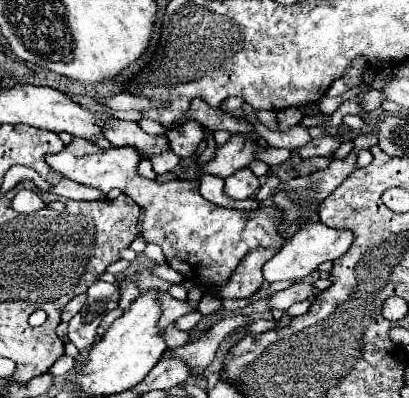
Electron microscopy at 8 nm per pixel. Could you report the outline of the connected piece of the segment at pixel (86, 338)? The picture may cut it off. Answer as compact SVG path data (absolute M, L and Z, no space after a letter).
M95 281L87 291L87 303L69 321L69 339L77 349L87 349L97 339L97 327L109 309L119 305L119 285Z

